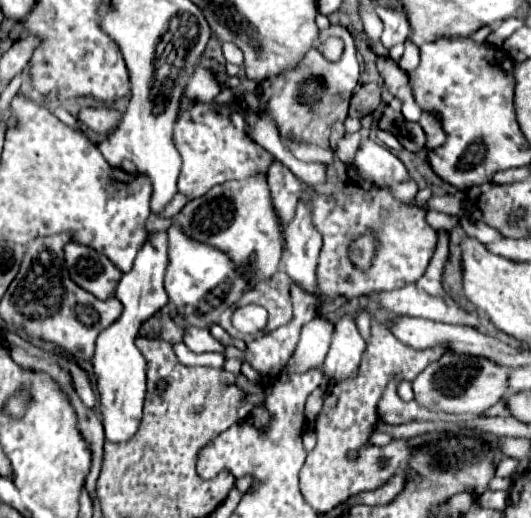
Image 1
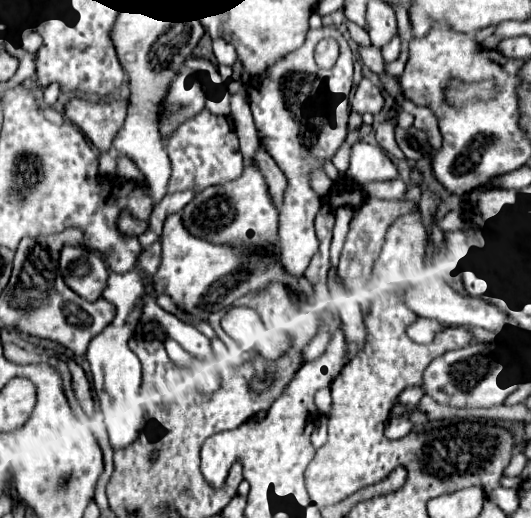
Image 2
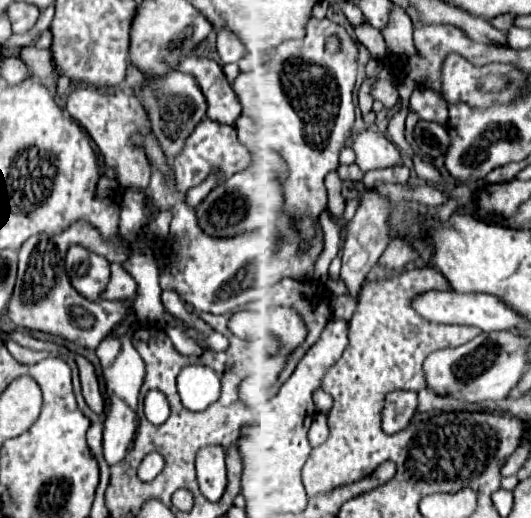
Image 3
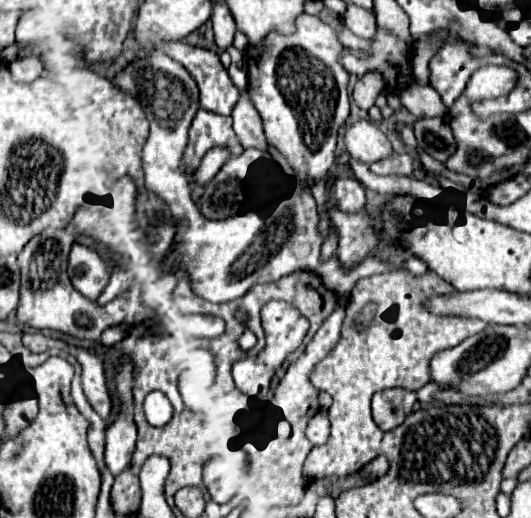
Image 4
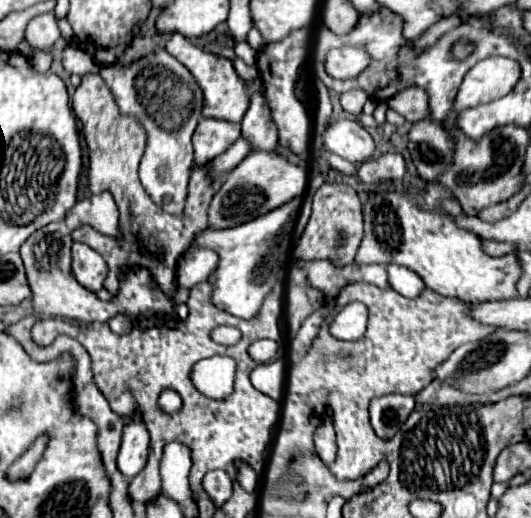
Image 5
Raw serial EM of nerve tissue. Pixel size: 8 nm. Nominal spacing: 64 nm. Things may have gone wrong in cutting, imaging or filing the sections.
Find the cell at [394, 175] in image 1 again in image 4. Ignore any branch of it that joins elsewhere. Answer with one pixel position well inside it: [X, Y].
[366, 143]

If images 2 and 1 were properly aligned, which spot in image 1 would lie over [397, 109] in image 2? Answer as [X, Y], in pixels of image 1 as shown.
[403, 106]

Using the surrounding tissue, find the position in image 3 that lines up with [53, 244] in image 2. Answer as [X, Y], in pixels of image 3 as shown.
[59, 246]

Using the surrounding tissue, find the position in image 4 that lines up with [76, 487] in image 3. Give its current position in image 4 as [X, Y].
[79, 489]

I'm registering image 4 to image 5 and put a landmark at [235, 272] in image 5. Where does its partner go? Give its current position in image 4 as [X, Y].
[226, 260]

